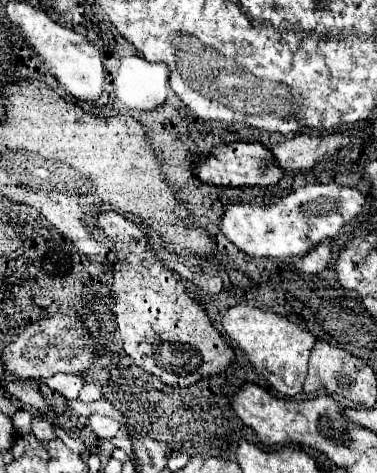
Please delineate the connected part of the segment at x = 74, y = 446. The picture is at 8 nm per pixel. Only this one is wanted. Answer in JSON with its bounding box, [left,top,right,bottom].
[55,427,85,454]

